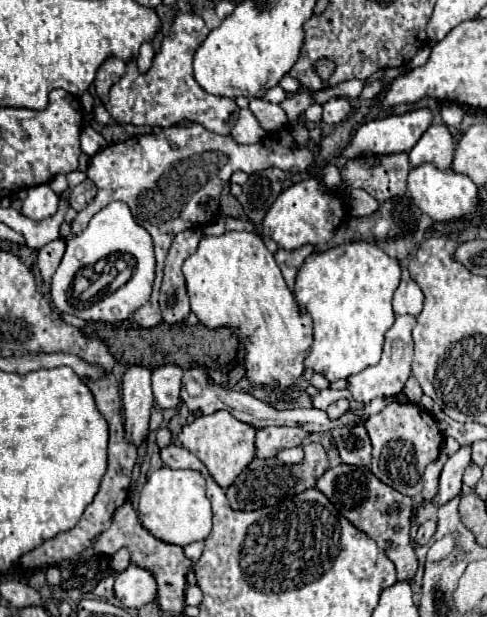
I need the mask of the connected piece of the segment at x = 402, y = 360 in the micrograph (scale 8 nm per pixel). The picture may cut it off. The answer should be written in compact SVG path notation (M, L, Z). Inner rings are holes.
M413 315L397 317L395 325L385 335L381 361L377 365L371 365L371 367L363 369L361 373L349 377L349 391L355 401L369 403L375 397L395 397L403 391L405 381L411 377L411 365L413 365L413 337L411 337L413 325L415 325Z

